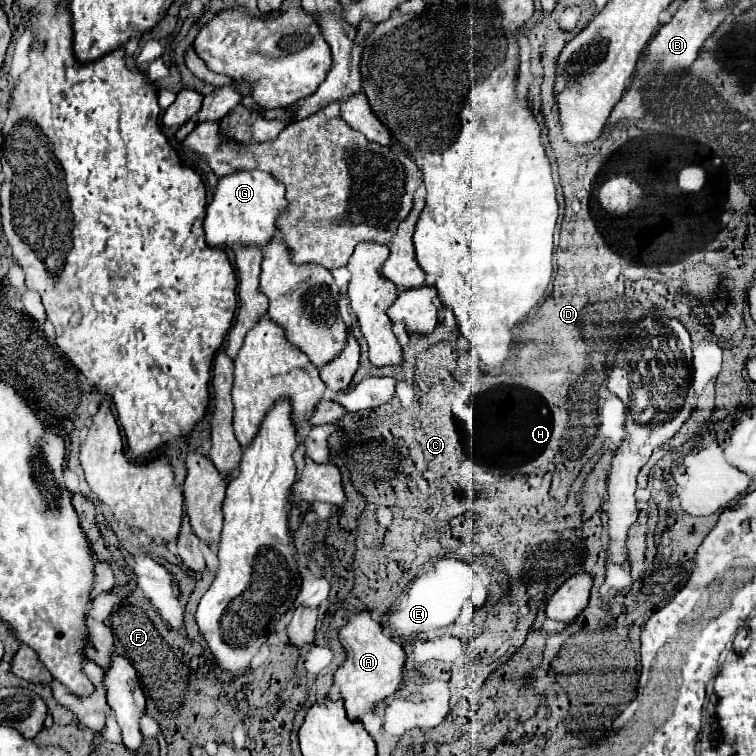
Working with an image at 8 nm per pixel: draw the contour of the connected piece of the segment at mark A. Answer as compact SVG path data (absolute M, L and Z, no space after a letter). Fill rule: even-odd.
M368 609L356 611L348 617L346 625L338 629L338 641L346 653L346 659L336 669L334 683L342 695L350 719L360 719L366 709L372 709L374 703L384 701L402 685L402 667L406 653L402 645L394 643L394 639L384 633L382 625L372 619Z

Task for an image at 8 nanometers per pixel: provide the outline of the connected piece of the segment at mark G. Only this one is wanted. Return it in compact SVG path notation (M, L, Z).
M234 171L224 175L216 183L216 191L208 205L204 219L206 241L214 247L232 245L256 245L266 247L266 243L276 233L276 217L286 209L284 185L266 171Z

